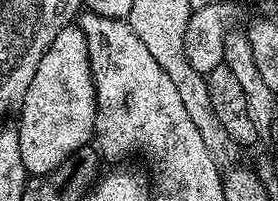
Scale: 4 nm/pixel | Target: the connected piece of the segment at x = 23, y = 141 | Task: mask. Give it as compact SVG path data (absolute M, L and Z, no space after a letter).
M77 24L64 27L60 36L52 40L48 52L44 52L40 68L36 68L32 84L28 84L18 116L20 160L24 160L24 168L30 176L52 172L93 139L94 81L88 64L88 44Z

